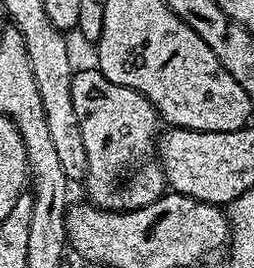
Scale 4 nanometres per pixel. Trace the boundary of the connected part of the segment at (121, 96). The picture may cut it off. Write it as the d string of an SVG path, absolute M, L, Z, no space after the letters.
M99 68L73 72L70 99L74 101L78 127L82 127L82 147L88 164L82 186L88 192L87 200L98 209L125 213L163 197L166 182L158 156L162 118L155 107L138 91L110 83Z

